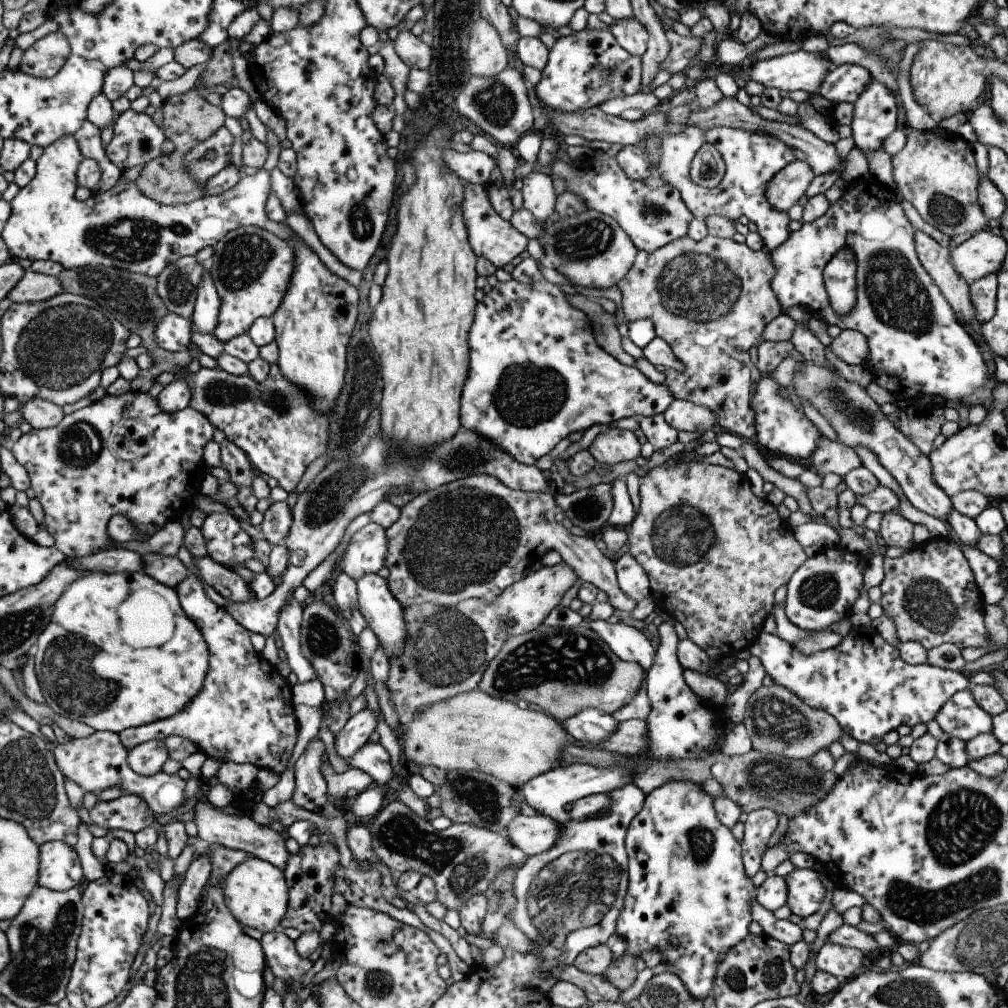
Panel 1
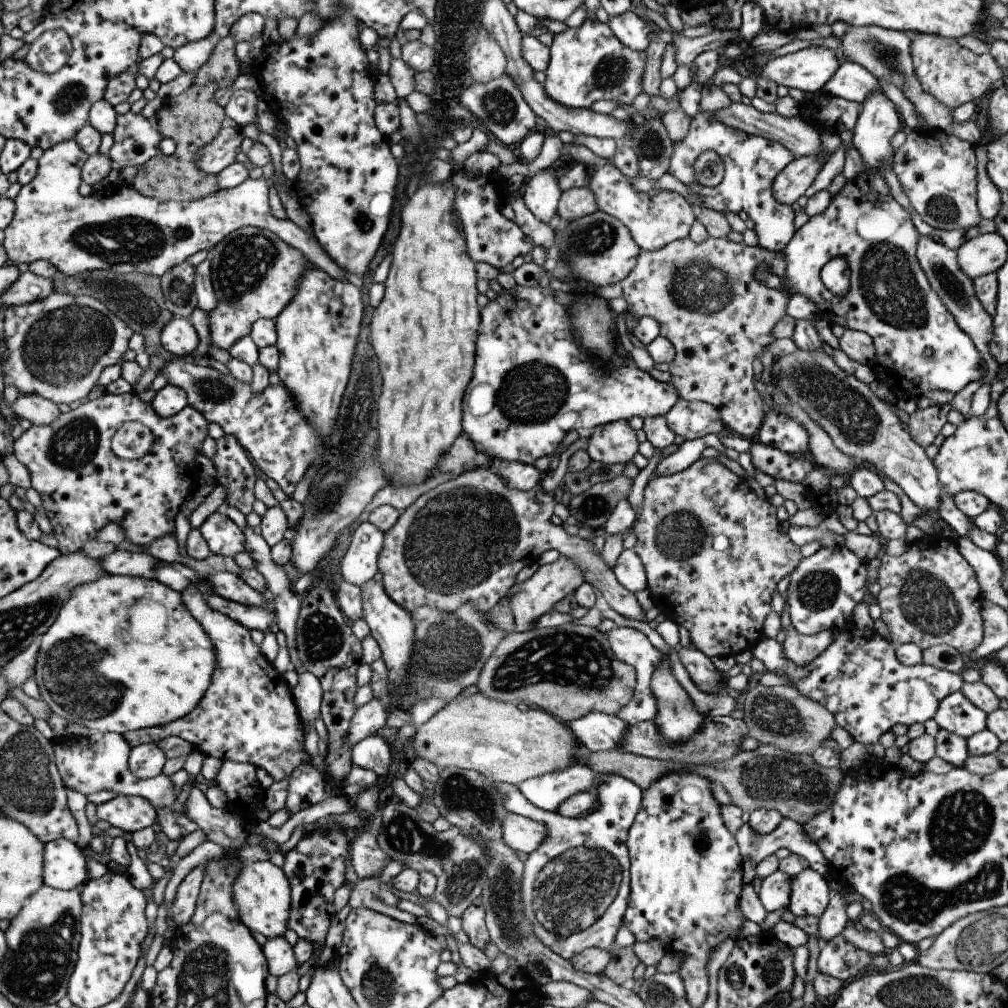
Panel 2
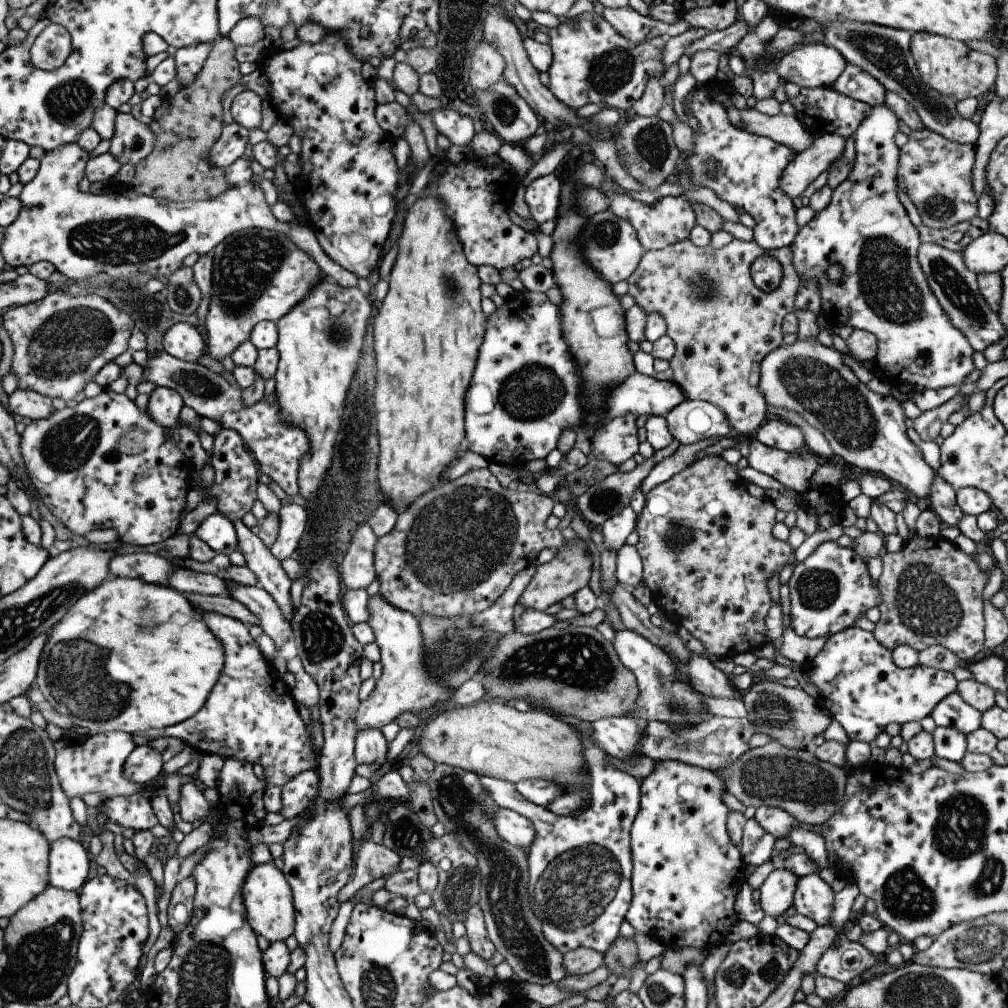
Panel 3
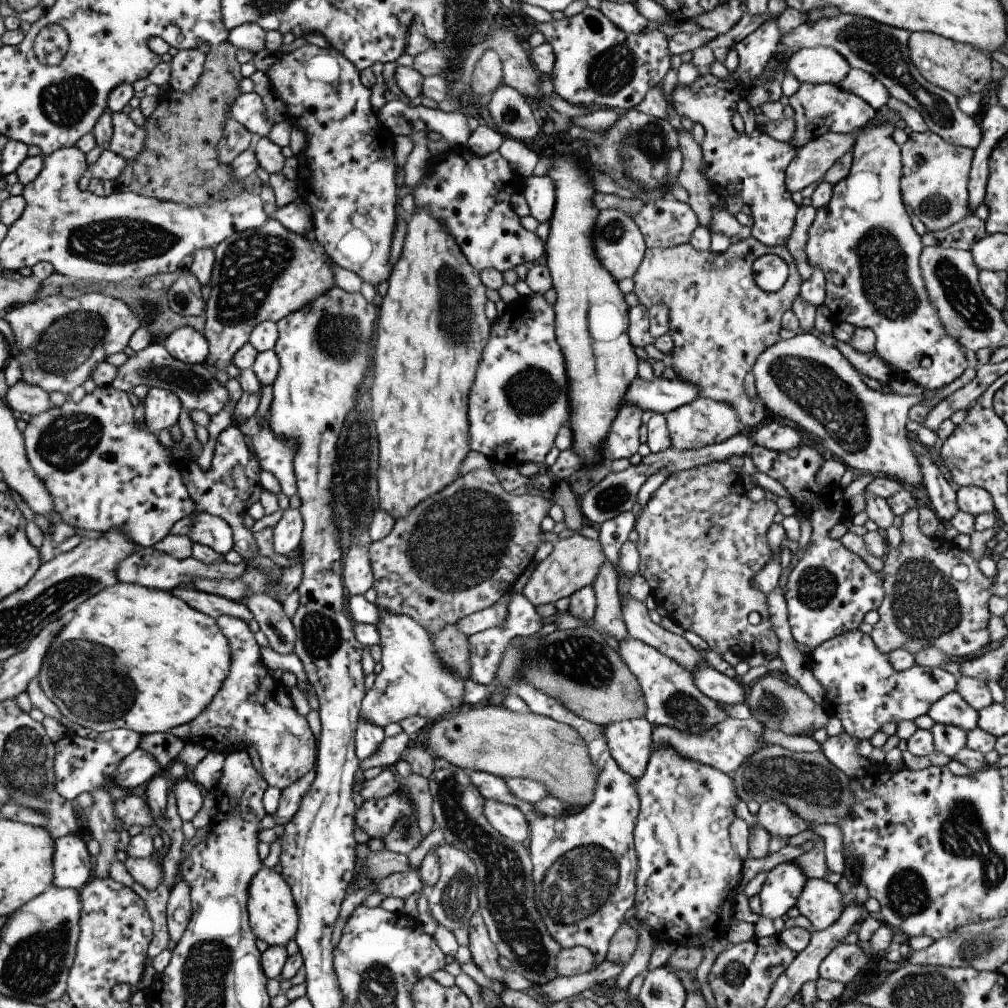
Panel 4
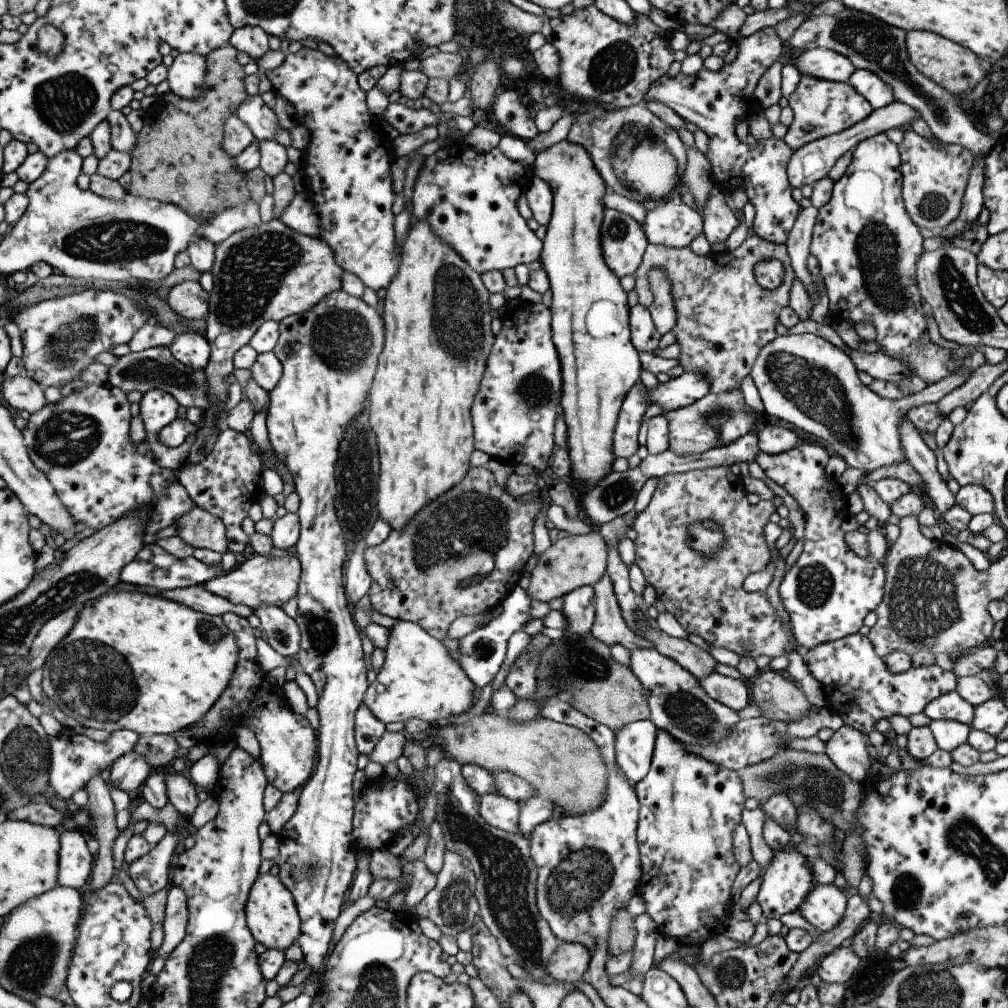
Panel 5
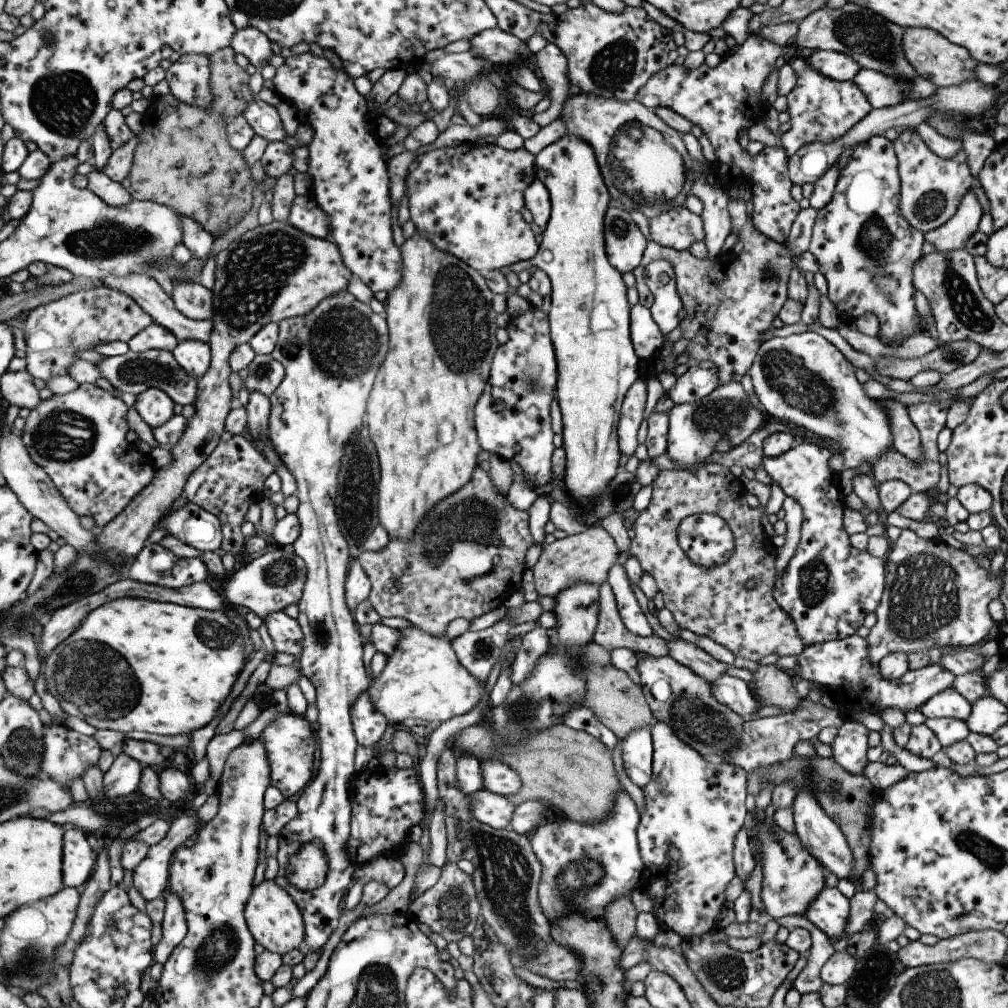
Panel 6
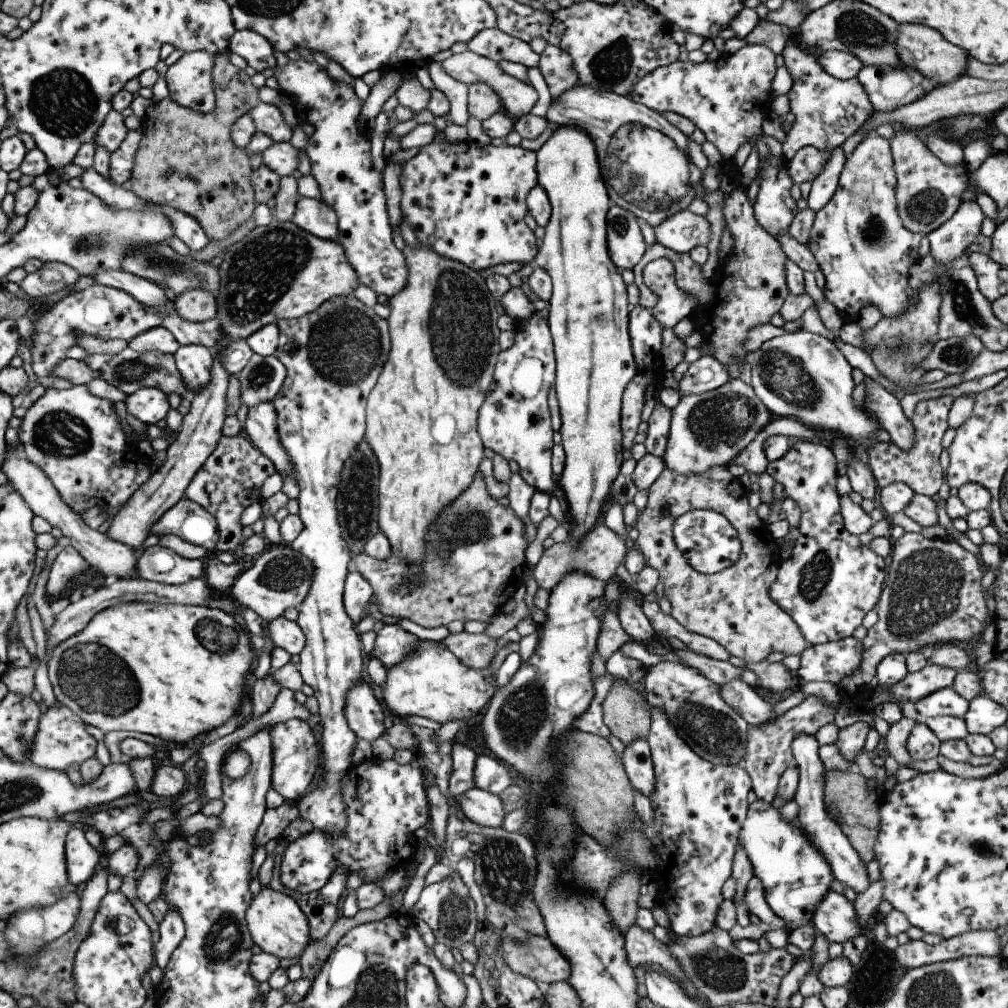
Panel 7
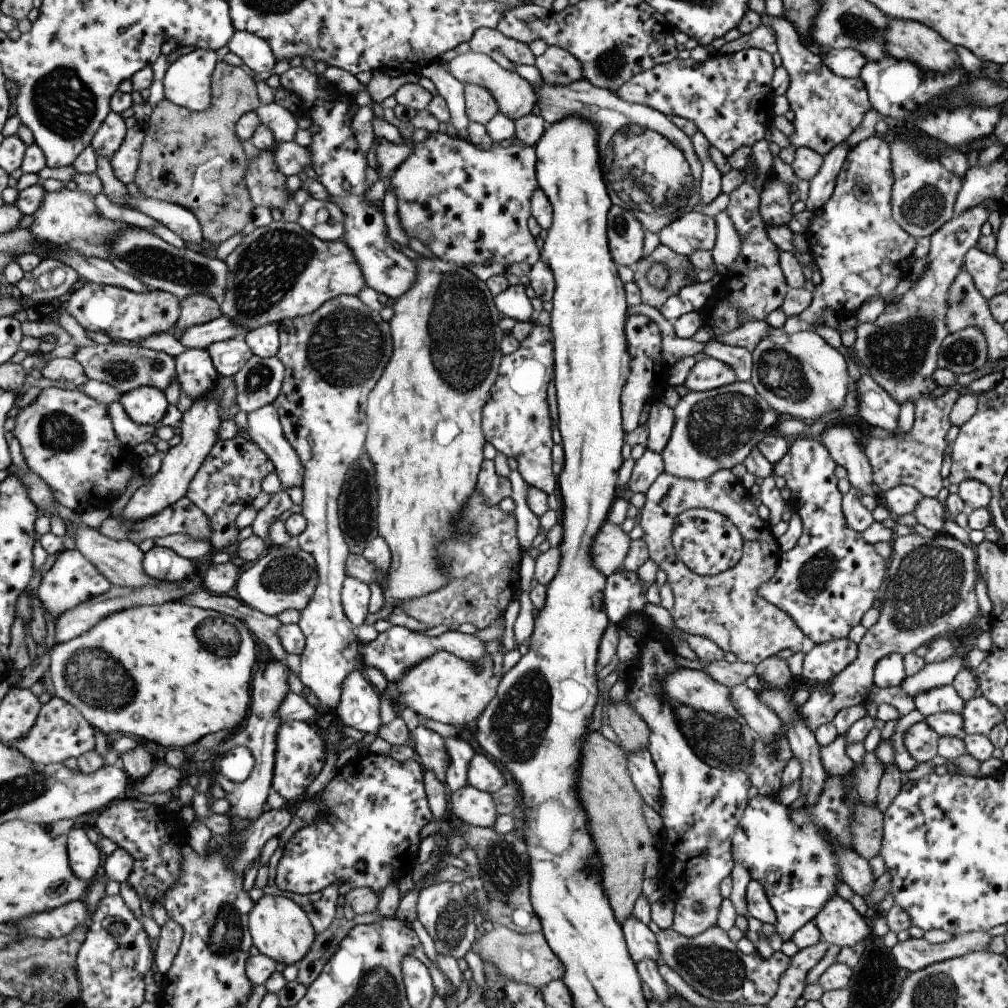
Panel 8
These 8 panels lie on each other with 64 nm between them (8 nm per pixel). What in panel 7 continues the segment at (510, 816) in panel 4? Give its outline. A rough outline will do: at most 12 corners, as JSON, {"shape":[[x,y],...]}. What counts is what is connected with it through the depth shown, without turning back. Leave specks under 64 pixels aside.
{"shape":[[475,787],[460,794],[460,812],[474,824],[502,827],[498,795]]}

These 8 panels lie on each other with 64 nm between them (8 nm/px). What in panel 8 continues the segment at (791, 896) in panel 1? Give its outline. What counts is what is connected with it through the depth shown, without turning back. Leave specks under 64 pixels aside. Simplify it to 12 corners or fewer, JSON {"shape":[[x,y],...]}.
{"shape":[[836,893],[813,919],[830,945],[866,944],[872,930]]}

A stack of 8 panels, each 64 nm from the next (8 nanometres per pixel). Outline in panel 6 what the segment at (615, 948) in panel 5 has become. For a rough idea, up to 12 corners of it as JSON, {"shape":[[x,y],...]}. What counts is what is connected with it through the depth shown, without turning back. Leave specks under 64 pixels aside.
{"shape":[[631,894],[614,898],[604,914],[623,951],[636,932]]}

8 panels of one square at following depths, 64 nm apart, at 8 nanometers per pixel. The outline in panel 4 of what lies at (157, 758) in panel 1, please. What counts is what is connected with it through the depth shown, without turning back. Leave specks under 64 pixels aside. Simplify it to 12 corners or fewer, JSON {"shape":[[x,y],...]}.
{"shape":[[137,748],[118,763],[114,782],[130,791],[158,774],[150,752]]}

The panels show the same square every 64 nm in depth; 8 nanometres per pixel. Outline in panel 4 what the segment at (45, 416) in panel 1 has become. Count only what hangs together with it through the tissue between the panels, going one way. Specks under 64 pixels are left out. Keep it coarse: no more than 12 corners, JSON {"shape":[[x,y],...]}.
{"shape":[[21,379],[6,403],[17,415],[36,416],[54,407],[45,390]]}

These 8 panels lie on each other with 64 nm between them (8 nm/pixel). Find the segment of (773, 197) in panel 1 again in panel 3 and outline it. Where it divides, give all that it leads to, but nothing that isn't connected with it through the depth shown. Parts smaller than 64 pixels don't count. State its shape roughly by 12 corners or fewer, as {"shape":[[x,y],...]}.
{"shape":[[824,133],[786,166],[780,187],[801,196],[838,157],[846,140]]}

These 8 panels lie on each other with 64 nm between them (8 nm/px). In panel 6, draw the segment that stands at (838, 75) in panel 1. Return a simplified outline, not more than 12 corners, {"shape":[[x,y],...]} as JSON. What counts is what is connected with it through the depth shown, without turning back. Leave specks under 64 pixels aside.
{"shape":[[861,68],[853,80],[874,109],[908,98],[906,82]]}

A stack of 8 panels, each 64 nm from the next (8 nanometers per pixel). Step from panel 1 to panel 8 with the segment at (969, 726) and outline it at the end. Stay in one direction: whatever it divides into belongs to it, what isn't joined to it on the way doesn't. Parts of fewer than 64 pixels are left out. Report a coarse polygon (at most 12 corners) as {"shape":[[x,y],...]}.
{"shape":[[952,685],[926,690],[914,698],[928,717],[961,714],[965,701]]}

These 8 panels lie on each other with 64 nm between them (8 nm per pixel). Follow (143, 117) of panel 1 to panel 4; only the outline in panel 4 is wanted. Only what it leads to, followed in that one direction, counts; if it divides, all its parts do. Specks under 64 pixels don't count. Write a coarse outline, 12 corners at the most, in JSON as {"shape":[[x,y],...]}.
{"shape":[[123,111],[111,112],[108,149],[130,163],[146,130]]}

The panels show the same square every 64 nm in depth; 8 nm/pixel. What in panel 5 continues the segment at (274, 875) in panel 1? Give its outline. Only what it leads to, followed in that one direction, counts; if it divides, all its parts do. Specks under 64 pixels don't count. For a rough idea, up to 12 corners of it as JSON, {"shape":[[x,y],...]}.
{"shape":[[277,876],[256,877],[245,913],[267,949],[296,944],[292,893]]}

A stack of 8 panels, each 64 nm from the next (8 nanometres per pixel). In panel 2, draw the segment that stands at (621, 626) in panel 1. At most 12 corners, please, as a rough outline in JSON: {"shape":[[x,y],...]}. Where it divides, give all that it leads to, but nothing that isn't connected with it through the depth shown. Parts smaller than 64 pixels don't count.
{"shape":[[611,624],[616,658],[637,670],[632,700],[618,712],[628,725],[653,721],[652,674],[666,655],[644,633]]}

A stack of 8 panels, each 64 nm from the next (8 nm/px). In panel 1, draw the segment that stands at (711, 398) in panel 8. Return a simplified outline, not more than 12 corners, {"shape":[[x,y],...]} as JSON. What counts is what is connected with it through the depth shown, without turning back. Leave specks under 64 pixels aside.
{"shape":[[674,399],[663,412],[678,432],[712,430],[718,420],[706,406]]}

